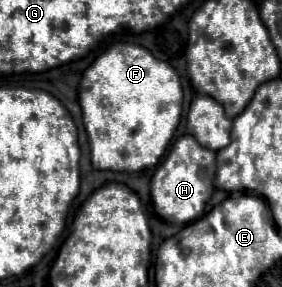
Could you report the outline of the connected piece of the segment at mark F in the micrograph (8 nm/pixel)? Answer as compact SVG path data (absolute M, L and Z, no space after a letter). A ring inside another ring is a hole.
M115 42L83 72L79 84L83 124L97 170L137 172L157 166L169 146L183 112L183 90L171 64L157 60L147 48Z

